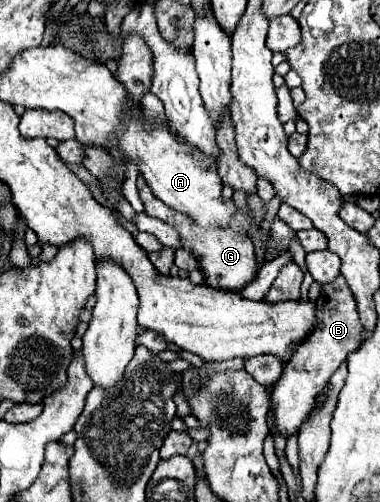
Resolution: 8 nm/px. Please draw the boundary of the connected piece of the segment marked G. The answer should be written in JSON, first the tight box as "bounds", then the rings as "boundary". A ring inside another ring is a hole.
{"bounds":[137,176,257,290],"boundary":[[[139,176],[137,180],[137,188],[139,188],[139,196],[145,204],[145,212],[153,218],[159,218],[167,224],[171,224],[183,240],[183,250],[189,250],[197,256],[199,260],[199,268],[205,274],[205,284],[211,288],[223,288],[223,290],[239,290],[243,286],[247,286],[255,276],[257,276],[257,262],[255,262],[255,252],[253,252],[253,242],[243,236],[243,232],[235,232],[231,228],[215,228],[215,230],[205,230],[199,224],[195,224],[187,214],[175,212],[173,208],[169,208],[167,204],[163,204],[159,198],[153,196],[151,188],[147,186],[147,182],[143,180],[143,176]]]}

